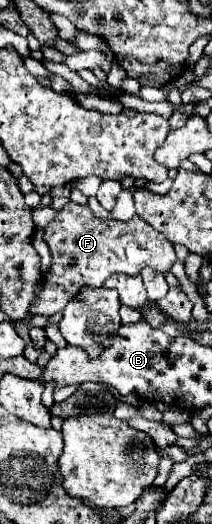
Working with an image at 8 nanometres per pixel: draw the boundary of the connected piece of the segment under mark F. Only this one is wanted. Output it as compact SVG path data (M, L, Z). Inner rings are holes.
M67 202L43 230L43 238L51 250L51 266L41 276L41 294L37 302L29 306L29 314L53 316L61 312L75 294L83 288L101 288L103 282L113 274L139 274L143 268L169 272L177 262L173 244L165 234L157 234L143 218L133 216L127 222L121 220L99 220L87 206Z

